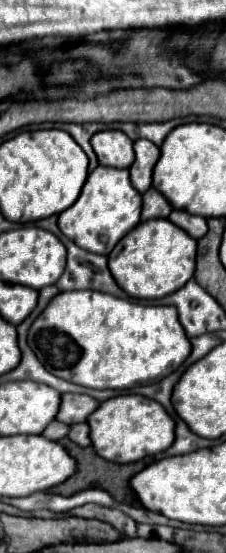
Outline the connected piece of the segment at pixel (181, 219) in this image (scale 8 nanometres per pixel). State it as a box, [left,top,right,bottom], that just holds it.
[169,210,207,238]

